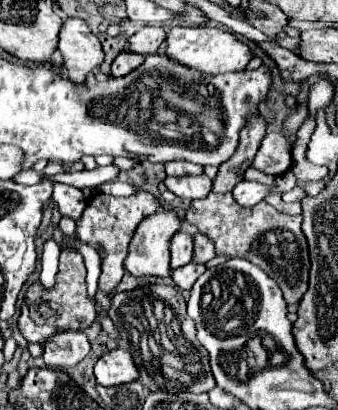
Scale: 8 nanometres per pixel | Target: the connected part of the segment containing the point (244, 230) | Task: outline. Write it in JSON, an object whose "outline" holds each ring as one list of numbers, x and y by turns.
{"outline":[[210,193,208,197,190,203,186,209,186,221,198,227,198,231,214,243,218,255,242,257,266,271,282,289,286,303,298,303,306,293,310,259,306,237,300,229,300,215,284,215,266,201,244,209,234,201,232,193]]}

